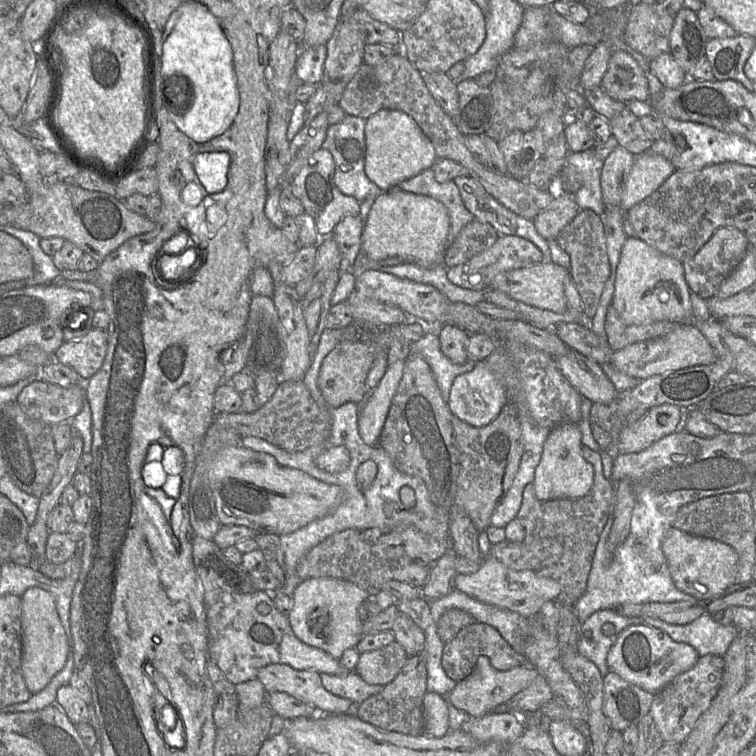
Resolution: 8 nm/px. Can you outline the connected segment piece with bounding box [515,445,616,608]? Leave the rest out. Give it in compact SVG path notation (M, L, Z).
M582 445L581 454L593 467L593 484L587 494L576 499L543 501L537 499L534 486L530 483L523 490L521 507L515 518L524 527L525 538L523 541L531 542L552 538L561 543L563 552L559 561L545 570L535 573L556 580L561 586L561 592L556 601L570 608L574 607L586 591L593 555L600 534L615 504L616 484L604 477L599 452Z

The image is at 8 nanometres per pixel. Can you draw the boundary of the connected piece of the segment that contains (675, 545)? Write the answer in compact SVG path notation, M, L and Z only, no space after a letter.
M672 526L665 534L662 550L675 586L699 602L707 602L735 584L738 555L725 543L693 536Z

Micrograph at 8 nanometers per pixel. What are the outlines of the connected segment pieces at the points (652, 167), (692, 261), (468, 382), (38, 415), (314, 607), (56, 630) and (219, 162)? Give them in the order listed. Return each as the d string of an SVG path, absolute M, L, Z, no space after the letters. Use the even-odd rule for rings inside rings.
M647 151L636 156L621 196L621 210L630 210L658 189L675 171L674 165L662 155Z
M721 227L709 241L692 257L682 262L685 280L691 292L703 299L716 295L723 281L733 272L749 248L743 232L734 227Z
M483 360L477 361L471 371L455 378L448 398L448 406L453 416L474 427L484 427L492 423L506 403L507 391L504 383Z
M38 377L22 389L16 402L33 420L50 426L70 423L86 402L85 386L64 388Z
M319 577L302 581L291 598L293 608L288 620L295 636L305 644L339 660L346 650L360 641L363 634L358 608L371 598L366 590L347 580Z
M31 587L21 598L21 669L26 686L32 695L43 690L64 668L70 651L70 643L60 621L54 598L48 591Z
M225 151L196 154L194 170L209 193L222 192L227 186L229 154Z

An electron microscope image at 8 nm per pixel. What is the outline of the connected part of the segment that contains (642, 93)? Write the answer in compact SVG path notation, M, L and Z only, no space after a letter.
M617 49L612 53L600 86L615 101L650 100L648 74L634 58L630 49Z

